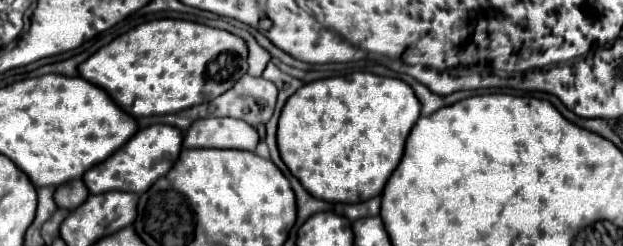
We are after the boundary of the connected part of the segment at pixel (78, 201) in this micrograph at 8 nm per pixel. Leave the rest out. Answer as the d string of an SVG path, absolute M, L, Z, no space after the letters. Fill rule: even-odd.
M75 180L75 182L67 182L63 186L59 186L55 190L55 202L59 208L67 208L67 210L75 210L79 208L89 196L89 190L85 186L83 180Z

